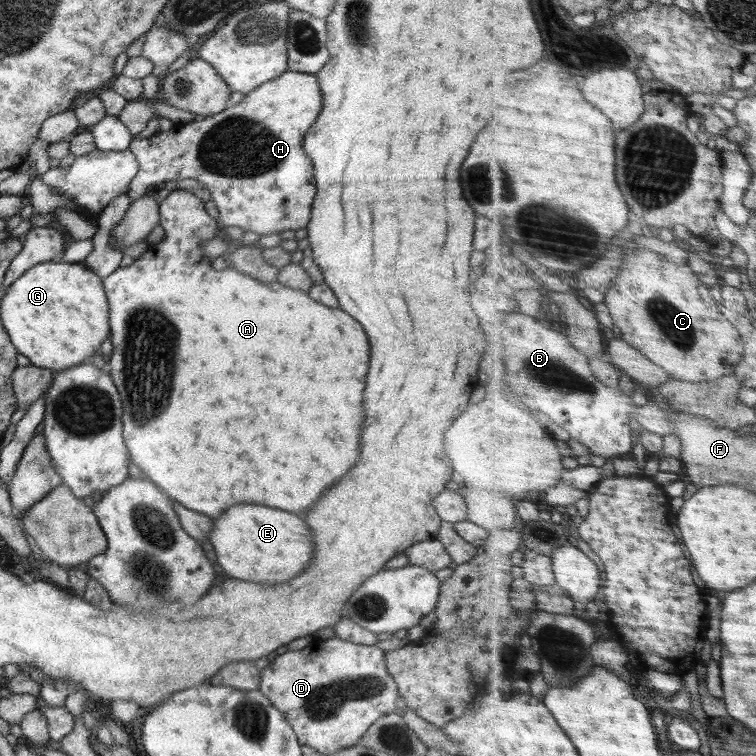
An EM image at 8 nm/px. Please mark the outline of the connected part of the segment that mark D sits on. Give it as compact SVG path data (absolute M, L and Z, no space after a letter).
M340 638L314 640L297 652L287 651L261 670L258 690L284 713L298 742L331 755L358 744L368 727L382 715L399 711L399 692L388 674L384 651Z

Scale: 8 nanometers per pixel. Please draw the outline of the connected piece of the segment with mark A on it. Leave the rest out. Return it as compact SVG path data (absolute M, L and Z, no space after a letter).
M176 189L159 204L160 222L164 229L164 240L148 245L142 256L134 259L126 268L118 267L103 279L109 307L110 328L114 350L110 356L110 377L122 396L124 442L131 461L142 469L149 480L156 484L168 497L172 496L185 508L200 512L214 521L220 512L232 504L250 502L280 508L294 514L304 514L318 496L328 490L338 478L342 478L358 460L358 434L362 426L362 390L368 372L368 338L362 326L352 320L340 307L328 307L306 292L288 288L277 280L262 283L238 272L232 266L223 270L212 269L211 259L204 254L204 244L214 238L222 226L206 212L204 202L192 192Z

